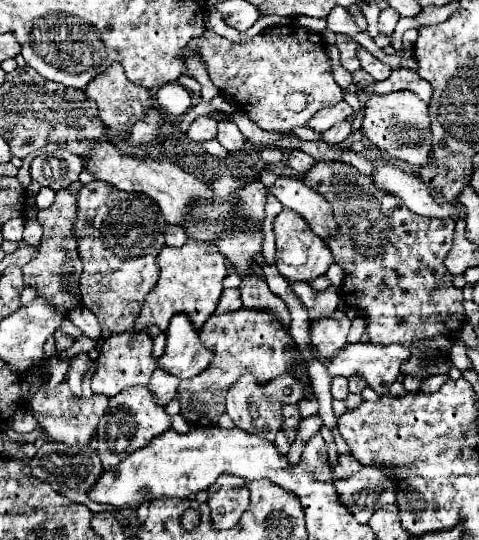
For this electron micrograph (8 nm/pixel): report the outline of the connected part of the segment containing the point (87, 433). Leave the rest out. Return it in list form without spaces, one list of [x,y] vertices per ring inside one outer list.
[[[93,362],[93,366],[83,376],[83,394],[79,398],[69,390],[69,386],[65,382],[61,382],[51,392],[47,392],[41,386],[35,394],[31,394],[31,402],[27,408],[31,408],[31,414],[37,418],[39,426],[43,430],[47,430],[47,434],[53,442],[63,442],[63,444],[73,446],[73,444],[89,444],[95,438],[97,424],[99,424],[99,420],[107,408],[107,402],[109,402],[109,398],[97,396],[89,388],[89,382],[91,382],[91,376],[95,370],[97,370],[97,362]]]

